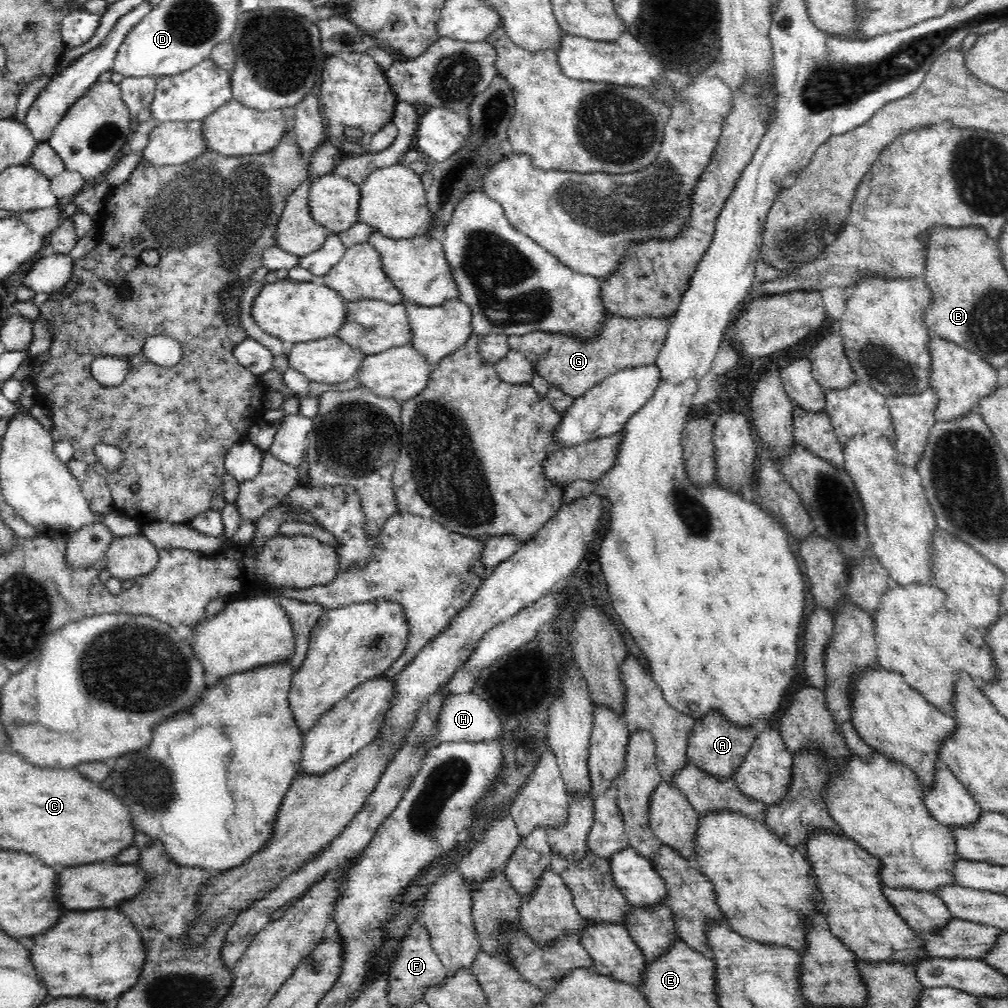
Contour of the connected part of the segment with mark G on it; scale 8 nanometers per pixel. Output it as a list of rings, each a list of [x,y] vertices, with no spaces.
[[[608,311],[599,333],[589,341],[580,341],[568,333],[546,331],[510,335],[507,339],[510,349],[522,352],[532,363],[534,372],[548,381],[548,386],[556,384],[564,393],[576,398],[615,372],[655,364],[662,352],[671,319],[648,315],[622,317]]]

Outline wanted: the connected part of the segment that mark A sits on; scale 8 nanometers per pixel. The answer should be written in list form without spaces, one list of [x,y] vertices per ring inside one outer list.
[[[708,711],[701,719],[695,720],[689,732],[687,758],[706,771],[706,774],[718,779],[727,779],[733,776],[734,771],[737,771],[745,754],[753,745],[758,731],[756,727],[750,727],[750,725],[740,727],[730,723],[720,711]]]

